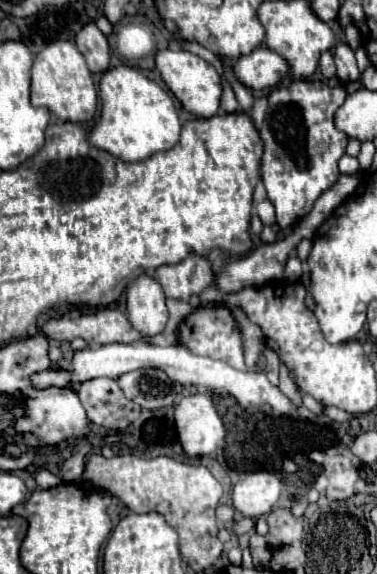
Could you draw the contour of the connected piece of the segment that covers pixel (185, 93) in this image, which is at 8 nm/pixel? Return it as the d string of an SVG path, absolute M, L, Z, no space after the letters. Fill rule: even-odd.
M158 50L156 52L156 68L170 88L170 92L180 100L184 110L198 118L210 118L218 114L220 108L220 96L222 96L222 84L216 68L202 60L200 56L188 52L188 50Z

